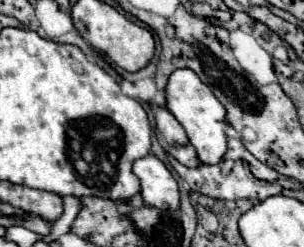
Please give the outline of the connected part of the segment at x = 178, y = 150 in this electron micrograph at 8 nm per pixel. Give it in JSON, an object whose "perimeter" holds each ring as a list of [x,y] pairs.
{"perimeter":[[[153,107],[153,113],[157,121],[157,139],[161,147],[183,165],[197,167],[199,165],[197,153],[191,147],[181,123],[165,107]]]}

